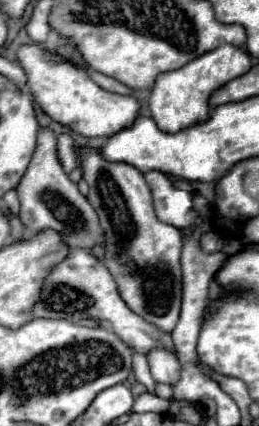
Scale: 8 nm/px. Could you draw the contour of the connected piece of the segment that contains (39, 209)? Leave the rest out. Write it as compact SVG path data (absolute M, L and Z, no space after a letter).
M51 129L39 131L37 149L21 183L17 185L17 193L21 201L19 219L29 231L29 235L39 235L41 231L53 229L63 237L63 243L69 249L93 249L95 245L103 247L103 227L99 225L95 207L85 195L81 195L77 183L73 183L63 171L57 159L57 137Z

